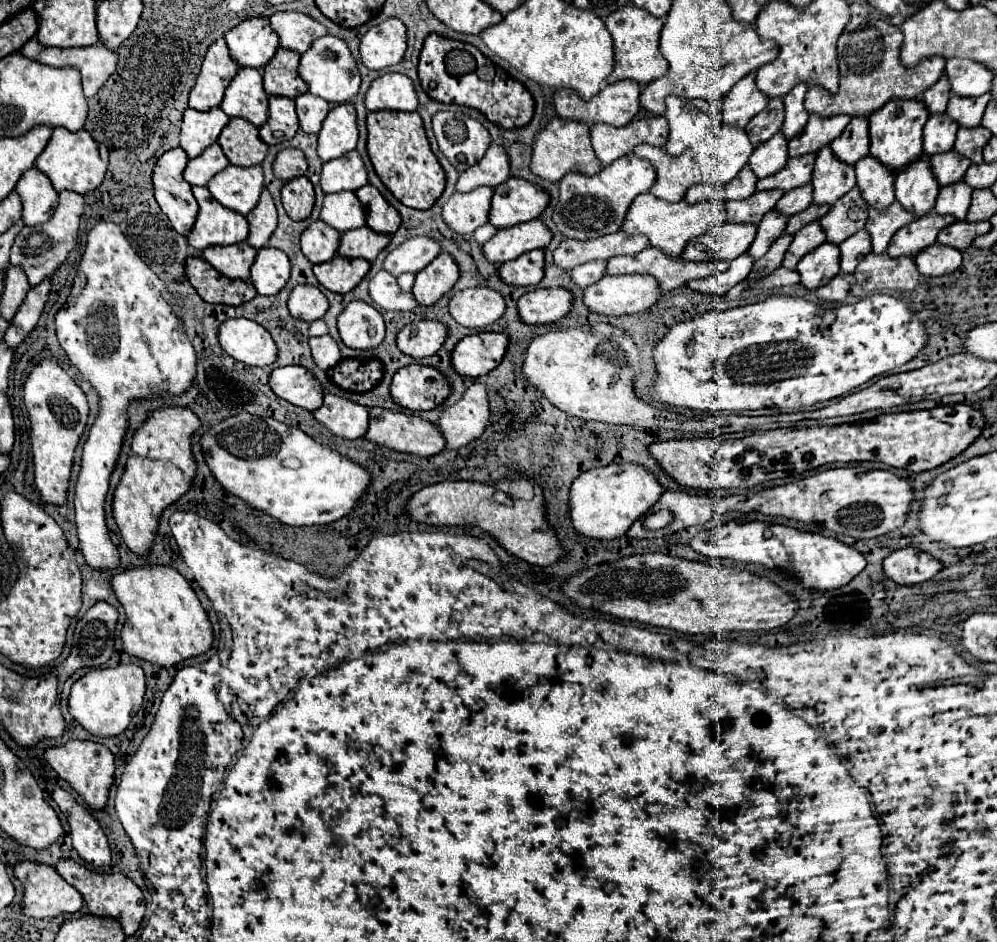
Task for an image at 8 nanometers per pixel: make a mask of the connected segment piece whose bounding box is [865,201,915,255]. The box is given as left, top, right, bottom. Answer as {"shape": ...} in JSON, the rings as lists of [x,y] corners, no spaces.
{"shape":[[[899,201],[891,203],[889,209],[883,209],[883,211],[877,211],[877,209],[869,207],[869,219],[867,219],[865,229],[867,229],[869,235],[871,235],[873,253],[875,253],[875,255],[885,253],[891,237],[893,237],[901,227],[905,227],[907,223],[911,223],[913,219],[915,219],[913,213],[905,213],[905,207],[901,207]]]}

